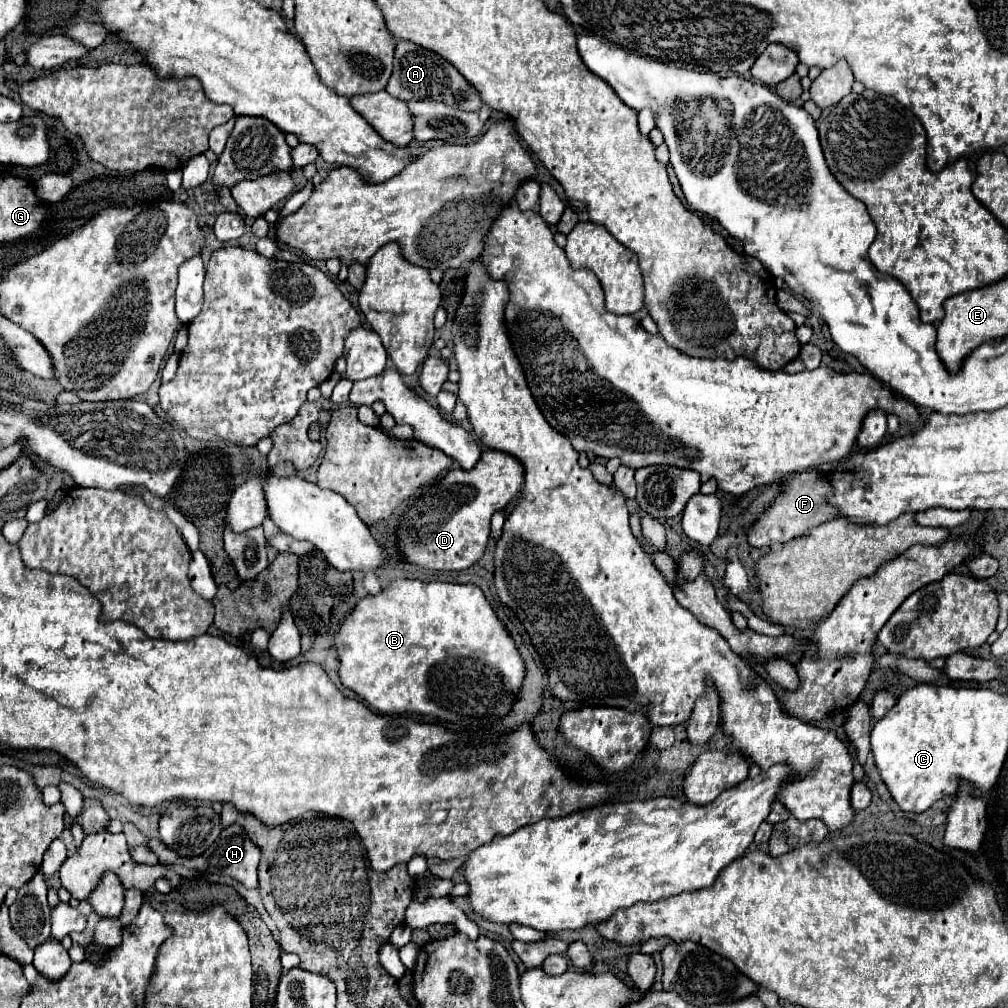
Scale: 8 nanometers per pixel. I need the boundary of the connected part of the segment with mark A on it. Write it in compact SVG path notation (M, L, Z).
M397 41L393 73L385 91L403 101L431 99L431 101L447 103L449 107L459 107L463 111L477 111L483 105L479 91L449 61L445 61L441 55L429 49L423 49L411 41Z

